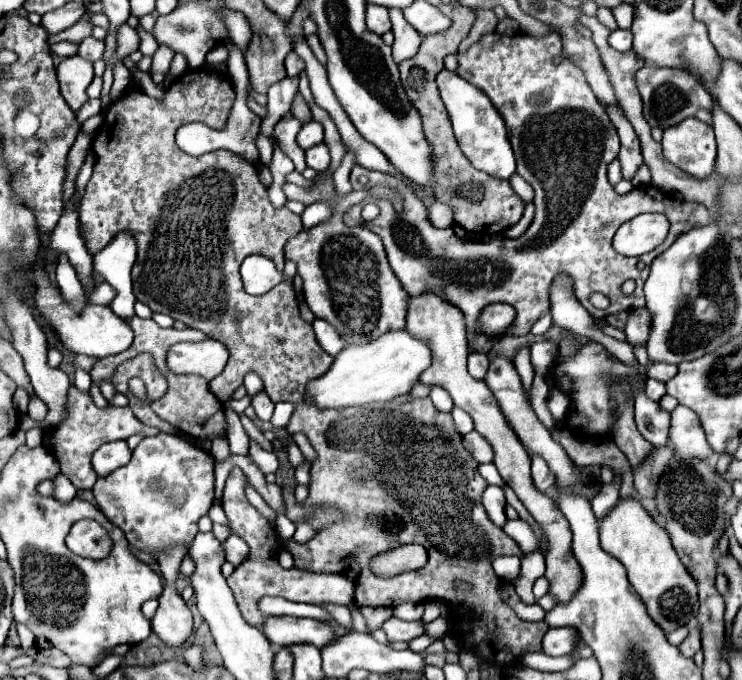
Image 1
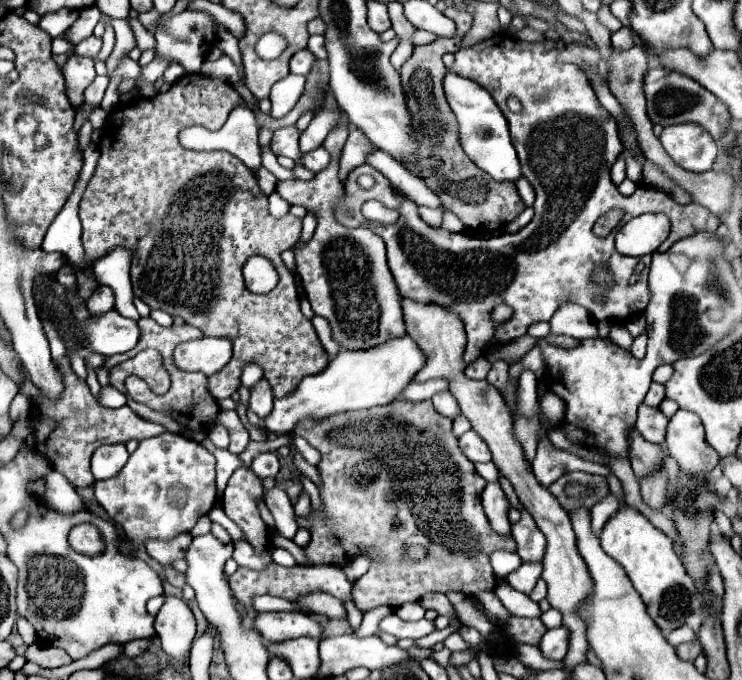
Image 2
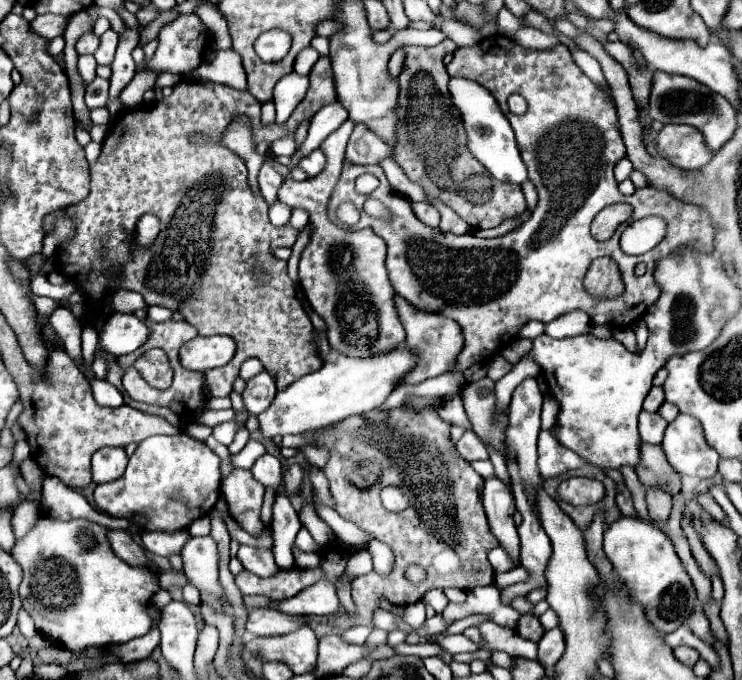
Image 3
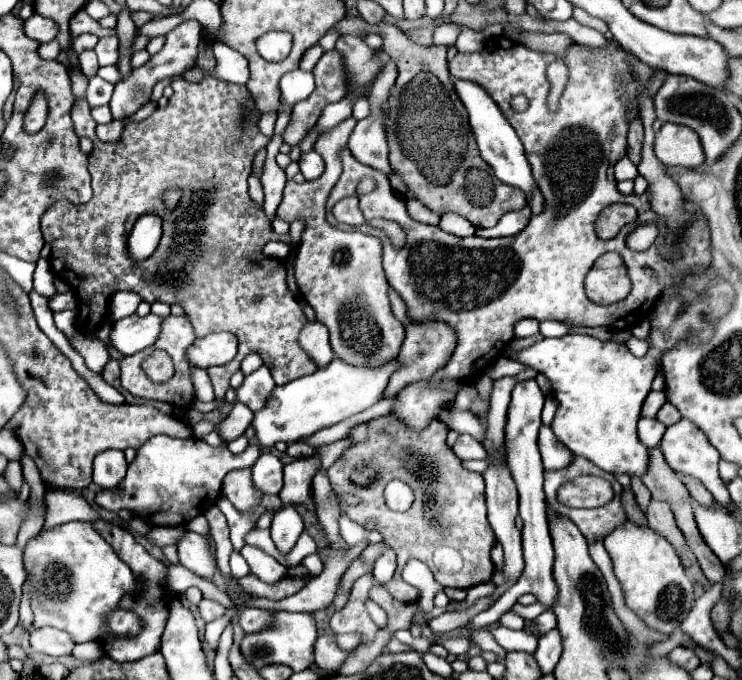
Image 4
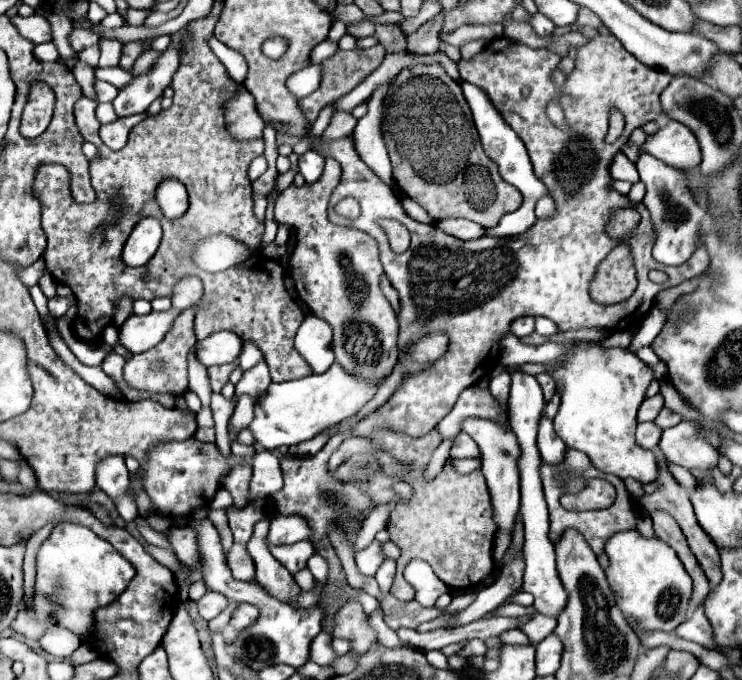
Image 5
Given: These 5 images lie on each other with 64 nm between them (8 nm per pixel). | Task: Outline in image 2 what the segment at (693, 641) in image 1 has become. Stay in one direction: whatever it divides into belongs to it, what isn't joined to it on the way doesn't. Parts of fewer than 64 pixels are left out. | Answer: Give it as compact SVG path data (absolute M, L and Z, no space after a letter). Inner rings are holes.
M686 642L686 644L680 644L676 648L676 652L682 660L694 660L702 652L702 646L700 646L700 642Z

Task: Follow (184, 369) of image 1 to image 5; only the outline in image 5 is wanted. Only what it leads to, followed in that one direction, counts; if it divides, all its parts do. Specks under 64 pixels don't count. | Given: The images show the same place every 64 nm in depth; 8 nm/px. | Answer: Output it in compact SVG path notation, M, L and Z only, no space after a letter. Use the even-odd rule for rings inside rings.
M216 332L196 344L196 358L204 366L228 364L238 358L242 350L242 340L234 332Z

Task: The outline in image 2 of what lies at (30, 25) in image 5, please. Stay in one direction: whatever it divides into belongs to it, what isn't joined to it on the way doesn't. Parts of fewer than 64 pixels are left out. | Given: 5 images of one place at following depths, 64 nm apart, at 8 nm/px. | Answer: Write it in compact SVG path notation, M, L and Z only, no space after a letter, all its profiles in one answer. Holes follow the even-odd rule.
M64 8L64 10L52 12L52 14L44 14L38 26L44 32L48 32L52 38L56 38L56 36L62 36L78 20L78 16L80 16L80 10Z

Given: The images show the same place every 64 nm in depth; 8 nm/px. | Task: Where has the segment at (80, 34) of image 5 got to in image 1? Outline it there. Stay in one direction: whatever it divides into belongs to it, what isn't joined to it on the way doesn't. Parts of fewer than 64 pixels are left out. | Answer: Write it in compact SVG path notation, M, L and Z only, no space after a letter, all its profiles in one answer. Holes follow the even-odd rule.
M88 36L80 42L80 48L78 48L78 56L84 58L84 60L100 60L104 54L104 42L102 40L96 40L94 36Z

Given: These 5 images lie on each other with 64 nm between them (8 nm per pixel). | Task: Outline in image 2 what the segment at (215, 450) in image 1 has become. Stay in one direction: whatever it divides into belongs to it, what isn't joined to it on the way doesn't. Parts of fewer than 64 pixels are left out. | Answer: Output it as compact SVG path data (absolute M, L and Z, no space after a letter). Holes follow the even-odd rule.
M216 424L214 426L214 430L210 430L208 432L208 438L212 440L212 444L216 446L216 448L222 448L222 450L226 450L228 448L228 430L224 428L224 426L220 426L220 424Z

